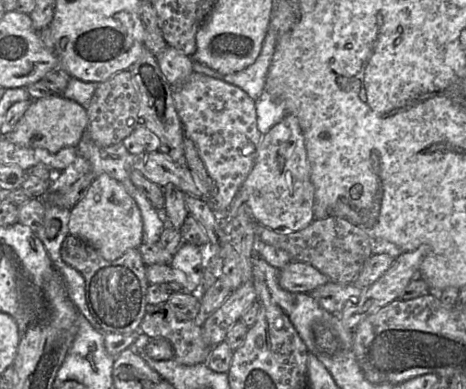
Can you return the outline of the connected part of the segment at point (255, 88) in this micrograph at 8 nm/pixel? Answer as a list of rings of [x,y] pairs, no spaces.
[[[271,22],[269,25],[257,59],[247,68],[231,74],[221,74],[199,61],[193,60],[194,71],[235,85],[244,90],[252,100],[256,101],[264,93],[268,69],[277,42],[277,30],[271,27]]]

